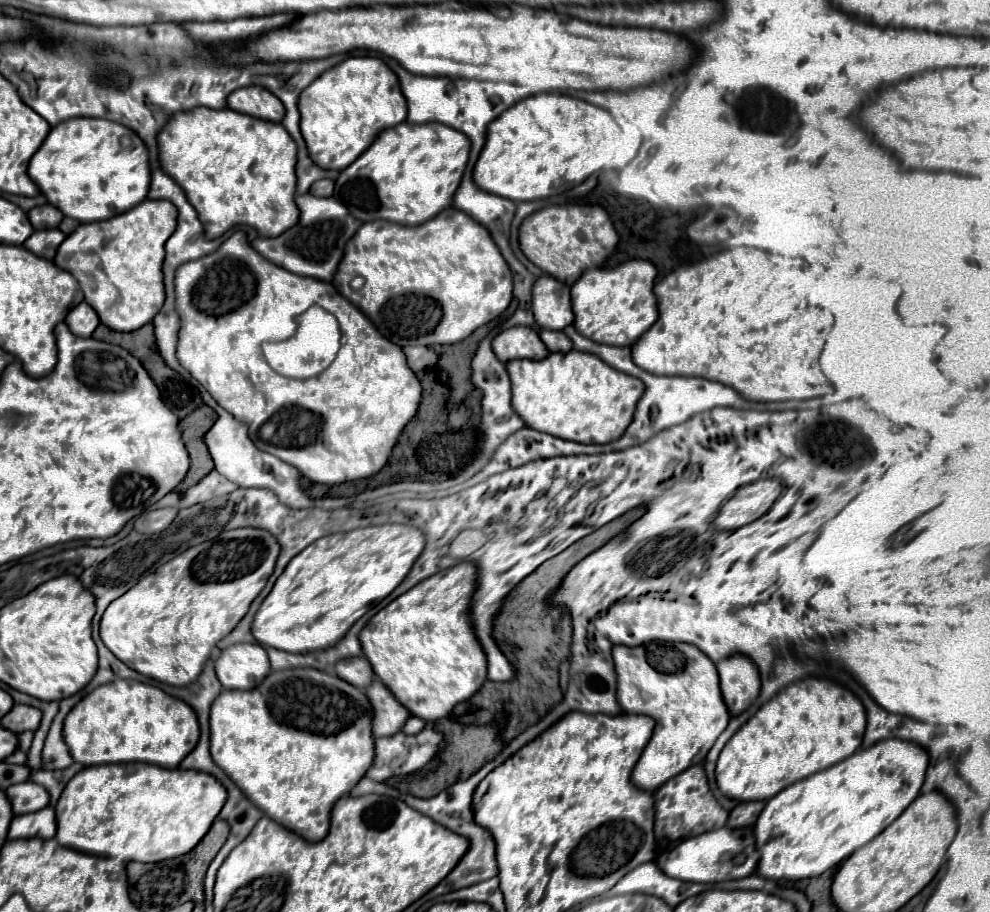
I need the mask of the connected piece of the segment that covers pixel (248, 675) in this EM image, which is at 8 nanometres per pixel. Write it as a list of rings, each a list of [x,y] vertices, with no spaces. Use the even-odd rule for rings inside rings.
[[[256,642],[228,646],[214,664],[220,684],[228,690],[256,688],[270,672],[266,648]]]

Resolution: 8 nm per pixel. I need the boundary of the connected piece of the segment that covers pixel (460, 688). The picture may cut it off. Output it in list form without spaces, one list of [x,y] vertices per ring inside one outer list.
[[[460,562],[452,568],[440,570],[392,600],[366,624],[360,634],[364,656],[370,660],[376,676],[390,690],[394,690],[394,696],[398,696],[398,700],[402,700],[402,704],[414,716],[428,722],[446,718],[458,702],[468,700],[486,682],[486,654],[474,634],[470,616],[470,600],[476,590],[476,576],[478,570],[472,562]]]

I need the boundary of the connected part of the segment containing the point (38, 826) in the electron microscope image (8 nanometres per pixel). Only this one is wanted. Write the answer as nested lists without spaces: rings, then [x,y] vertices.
[[[48,806],[38,812],[32,812],[32,814],[14,816],[8,838],[10,840],[30,838],[30,836],[54,838],[54,834],[56,834],[56,816],[54,816],[54,808]]]

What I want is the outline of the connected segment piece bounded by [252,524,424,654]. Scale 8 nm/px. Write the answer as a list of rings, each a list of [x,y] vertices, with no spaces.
[[[406,524],[366,526],[312,542],[288,562],[264,598],[252,624],[254,638],[294,654],[334,646],[372,604],[384,600],[406,578],[422,550],[422,530]]]

